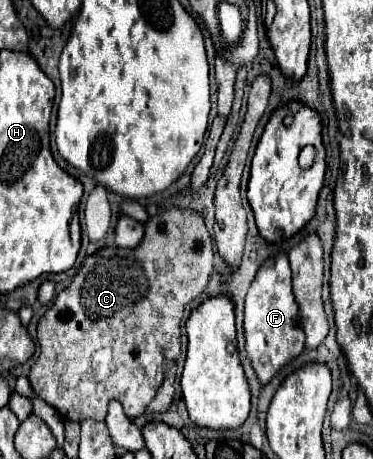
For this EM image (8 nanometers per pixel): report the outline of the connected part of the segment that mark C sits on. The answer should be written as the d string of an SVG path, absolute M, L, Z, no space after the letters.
M167 209L163 213L159 213L157 217L151 217L145 223L145 237L141 241L141 245L137 245L135 249L119 249L119 247L103 247L101 251L93 253L91 257L87 257L87 261L83 263L81 271L77 273L77 277L71 281L71 285L61 291L55 299L55 303L51 305L51 309L41 317L39 325L37 325L37 339L39 339L39 359L35 361L35 365L29 371L29 383L35 391L37 397L41 397L47 405L55 407L59 411L59 415L65 421L85 421L85 419L93 419L93 421L105 421L107 415L107 403L111 399L117 399L123 405L123 411L127 411L127 417L137 417L145 411L145 407L153 401L161 381L163 381L163 365L171 363L179 357L181 351L181 319L183 319L183 311L189 303L193 303L195 297L203 295L207 283L209 283L209 275L213 271L213 243L209 237L209 231L203 223L203 217L195 211L189 209Z

